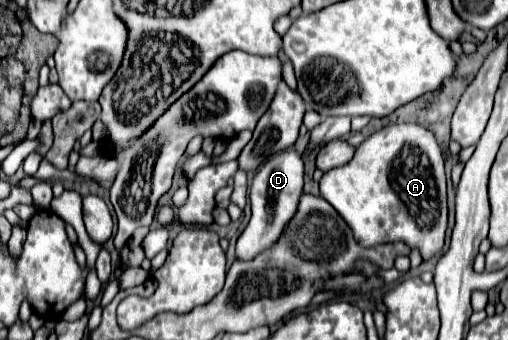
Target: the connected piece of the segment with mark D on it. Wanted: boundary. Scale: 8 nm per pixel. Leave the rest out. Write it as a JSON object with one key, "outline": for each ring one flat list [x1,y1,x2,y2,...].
{"outline":[[286,150,278,152,276,156,268,158,258,172,250,180,250,204,252,204,252,218,246,226,246,230,240,234,236,242,236,258,250,260,252,256,260,254,262,250,270,248,278,236,282,234,286,222,294,216,300,194,302,194,302,180,304,176,304,164,302,156,296,150]]}

